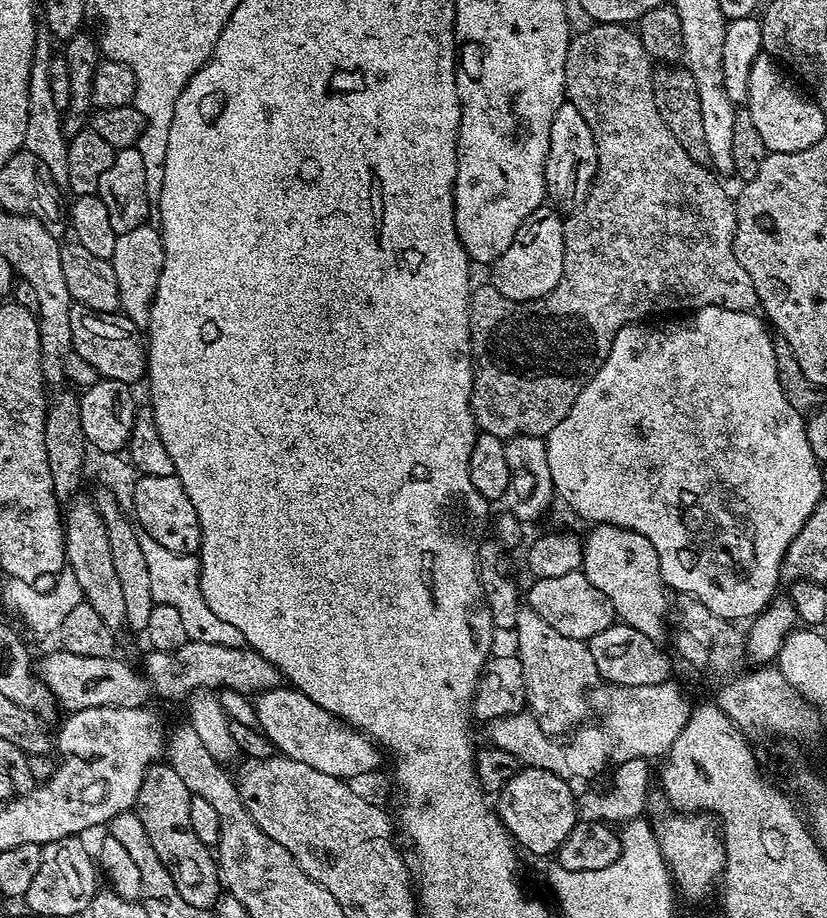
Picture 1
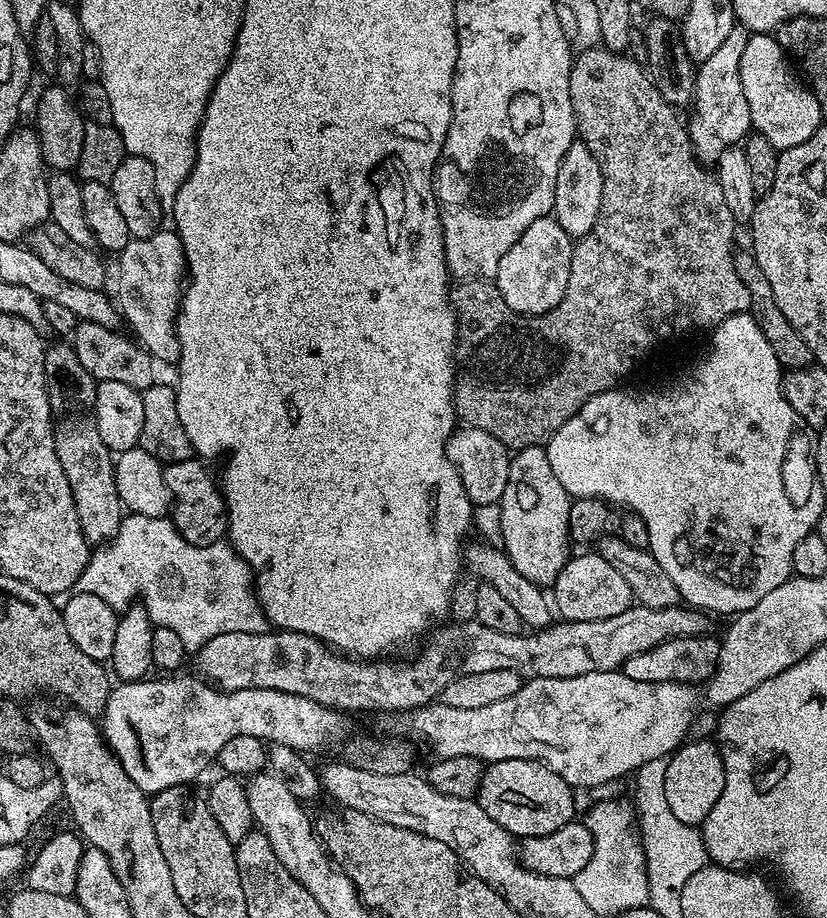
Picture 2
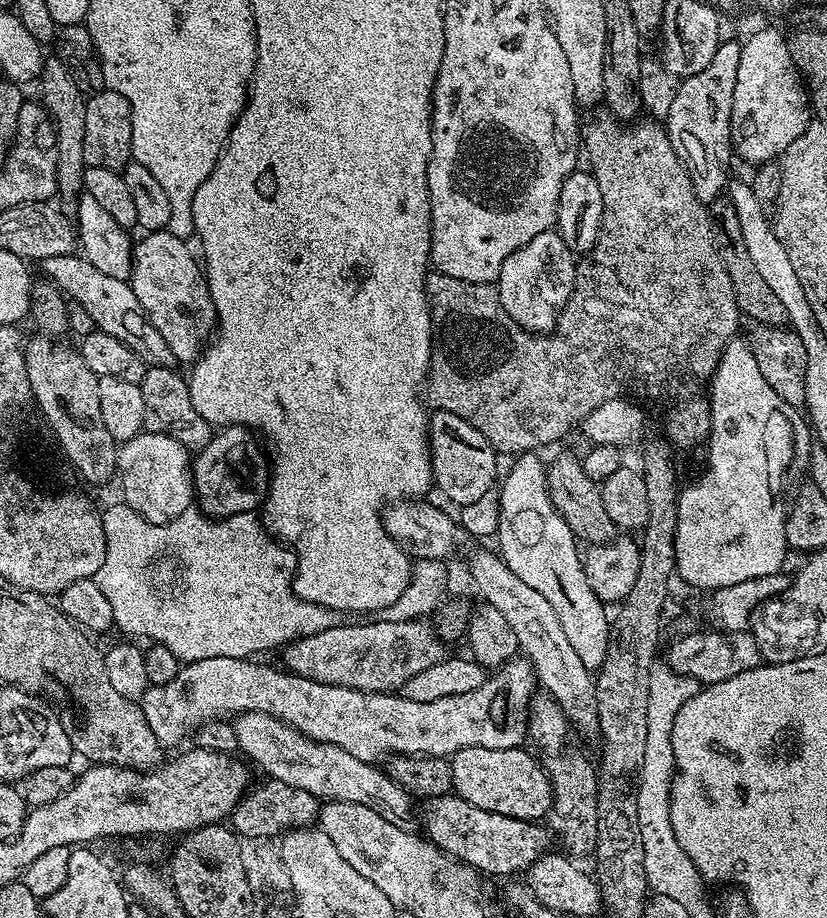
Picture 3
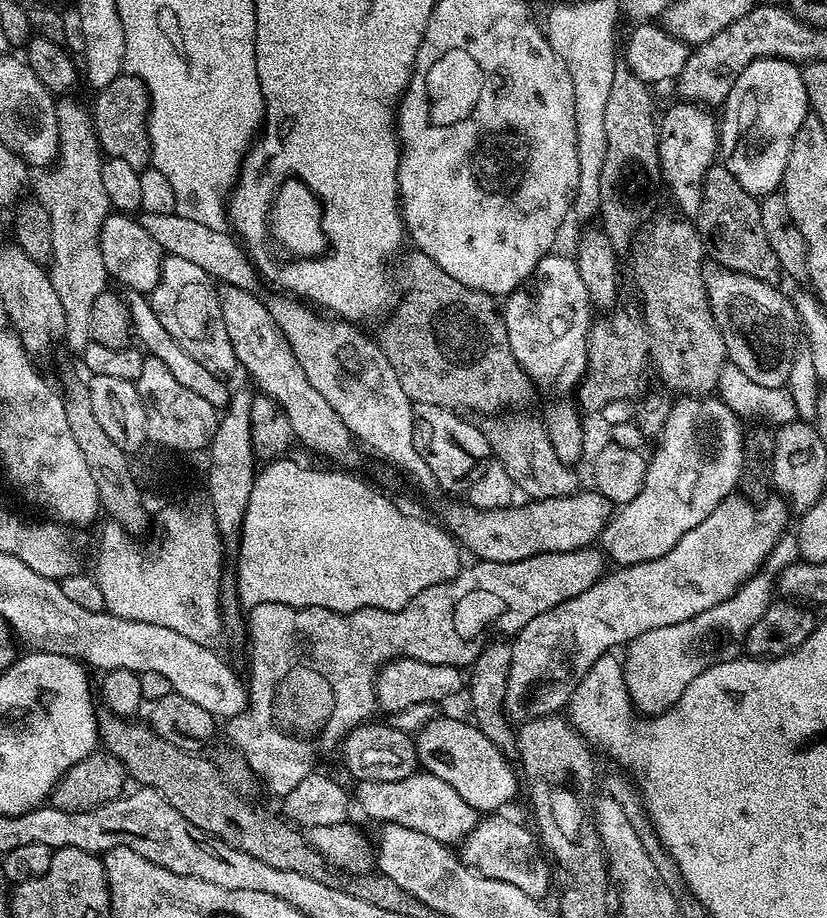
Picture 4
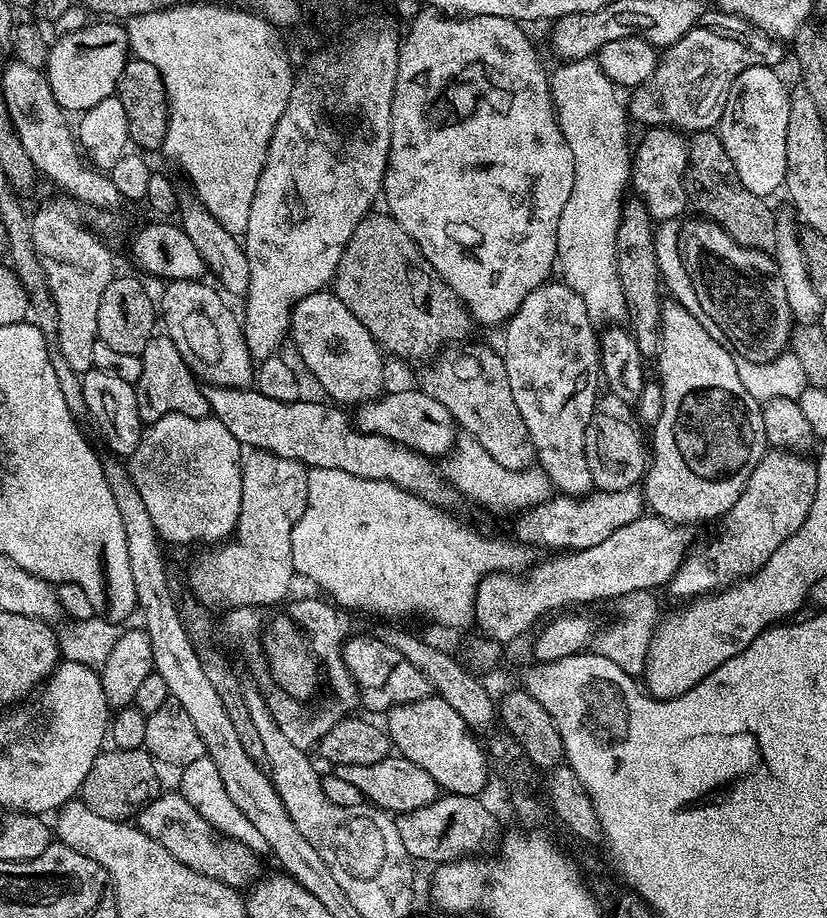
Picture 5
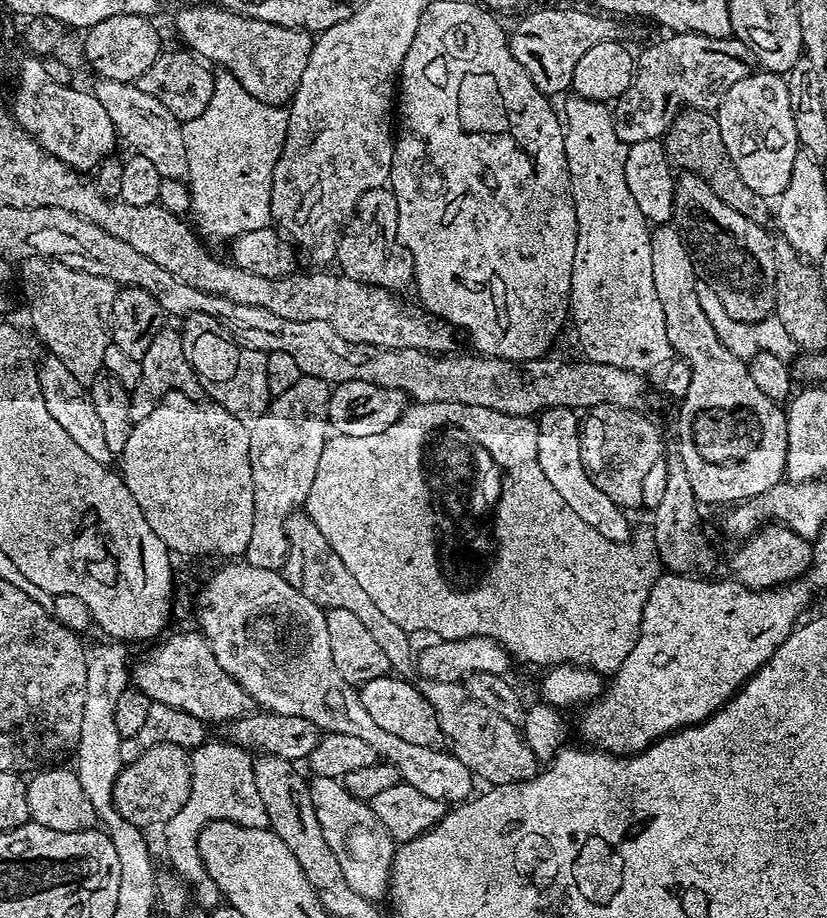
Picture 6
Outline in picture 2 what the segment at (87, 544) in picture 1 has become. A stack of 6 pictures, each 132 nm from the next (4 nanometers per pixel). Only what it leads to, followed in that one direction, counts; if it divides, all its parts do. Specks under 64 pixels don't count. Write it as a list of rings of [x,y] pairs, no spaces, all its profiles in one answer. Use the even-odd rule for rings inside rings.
[[[68,420],[57,427],[56,453],[58,462],[62,462],[62,470],[66,470],[66,482],[70,482],[70,494],[74,494],[74,510],[78,510],[78,522],[82,526],[82,534],[88,539],[89,545],[103,546],[112,539],[122,519],[122,505],[115,490],[114,456],[102,442],[95,423],[83,424],[80,420]]]

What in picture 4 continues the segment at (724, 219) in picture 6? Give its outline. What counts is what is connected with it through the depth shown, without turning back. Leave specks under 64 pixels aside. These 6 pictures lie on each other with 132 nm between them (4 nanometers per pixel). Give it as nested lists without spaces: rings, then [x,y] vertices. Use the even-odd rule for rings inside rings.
[[[720,262],[715,263],[705,263],[704,285],[714,320],[718,322],[718,326],[722,330],[722,342],[726,342],[730,364],[742,370],[744,379],[756,382],[758,386],[785,387],[790,378],[790,368],[793,365],[795,348],[798,343],[796,307],[787,295],[783,296],[775,288],[777,286],[775,283],[735,272],[724,267]]]

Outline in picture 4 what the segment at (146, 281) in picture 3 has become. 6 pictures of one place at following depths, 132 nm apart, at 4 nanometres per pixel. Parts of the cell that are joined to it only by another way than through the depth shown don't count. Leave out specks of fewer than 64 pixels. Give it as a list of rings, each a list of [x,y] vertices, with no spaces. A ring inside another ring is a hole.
[[[165,255],[161,266],[161,274],[157,285],[151,290],[150,299],[154,314],[158,314],[158,319],[162,321],[162,326],[170,330],[170,338],[190,354],[190,358],[195,358],[206,366],[215,376],[227,377],[227,372],[237,371],[236,355],[234,346],[230,346],[230,334],[226,334],[226,322],[222,322],[222,310],[220,309],[220,298],[217,285],[211,276],[206,274],[206,270],[201,270],[199,266],[194,266],[194,262],[186,262],[186,258]]]

